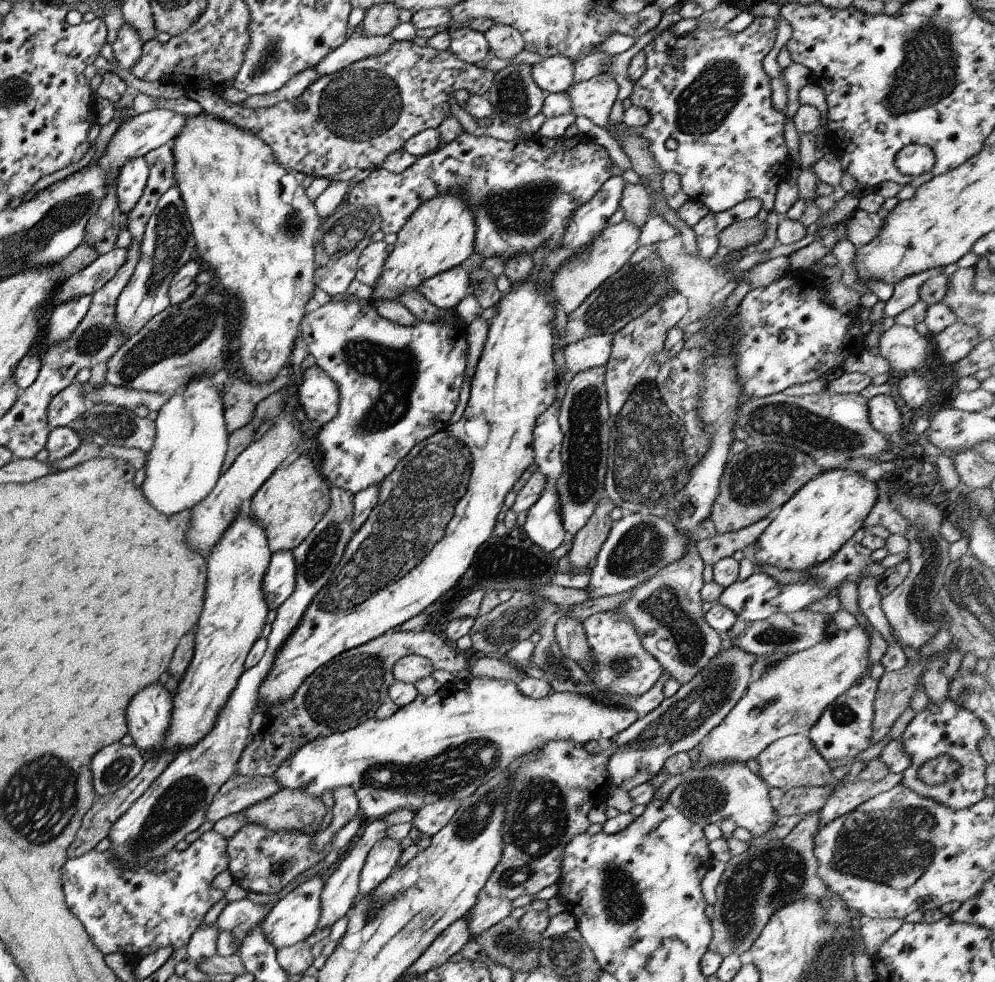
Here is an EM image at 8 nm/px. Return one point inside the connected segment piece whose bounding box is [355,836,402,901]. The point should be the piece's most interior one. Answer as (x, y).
(382, 858)

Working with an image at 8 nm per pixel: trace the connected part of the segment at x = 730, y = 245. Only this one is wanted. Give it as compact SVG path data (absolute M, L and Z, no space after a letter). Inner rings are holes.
M756 217L743 219L725 227L718 235L718 244L725 246L728 251L741 250L741 248L754 248L761 238L765 236L764 220Z

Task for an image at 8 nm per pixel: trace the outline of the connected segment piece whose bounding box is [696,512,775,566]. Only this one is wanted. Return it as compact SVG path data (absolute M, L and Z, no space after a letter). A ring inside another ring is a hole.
M773 512L767 520L765 515L757 522L740 528L736 531L726 533L717 533L712 537L706 537L703 540L696 541L696 549L699 557L704 565L715 564L718 560L725 557L731 557L736 550L741 550L744 546L754 544L755 539L759 536L763 529L773 520Z

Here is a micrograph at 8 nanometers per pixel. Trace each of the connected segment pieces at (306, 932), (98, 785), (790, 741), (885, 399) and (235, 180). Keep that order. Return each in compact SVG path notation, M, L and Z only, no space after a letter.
M309 879L297 885L291 892L280 898L262 918L260 929L265 940L277 950L303 941L315 931L318 914L320 913L319 893L324 880Z
M111 743L95 752L89 770L96 796L111 794L125 786L141 770L144 761L135 744Z
M789 735L774 740L756 757L756 775L768 786L789 790L797 787L831 787L837 780L831 777L826 760L821 758L816 748L804 735Z
M878 394L867 400L868 421L886 438L902 428L896 402L890 395Z
M203 110L197 115L186 116L171 144L174 182L192 228L194 255L202 268L213 272L241 302L239 334L233 346L240 356L241 370L249 376L250 383L268 383L285 366L300 332L303 306L311 300L311 292L317 287L312 283L313 276L316 276L313 244L322 236L322 220L301 187L304 175L283 168L274 159L269 146L251 131Z

